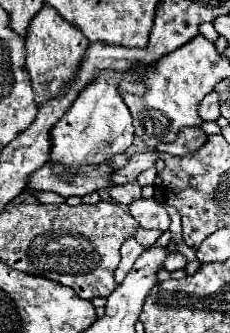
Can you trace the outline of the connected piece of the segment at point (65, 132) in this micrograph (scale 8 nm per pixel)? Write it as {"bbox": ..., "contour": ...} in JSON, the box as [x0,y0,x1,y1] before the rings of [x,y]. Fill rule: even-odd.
{"bbox":[50,65,148,169],"contour":[[[146,65],[134,67],[130,71],[100,71],[94,83],[86,87],[78,99],[72,103],[70,111],[58,125],[54,125],[52,131],[52,151],[50,151],[50,163],[66,165],[70,169],[80,169],[84,165],[102,165],[110,157],[124,153],[132,141],[134,141],[134,125],[130,117],[130,109],[120,99],[120,93],[116,93],[120,87],[130,93],[144,95],[144,85],[138,83],[138,73],[142,69],[148,69]]]}

